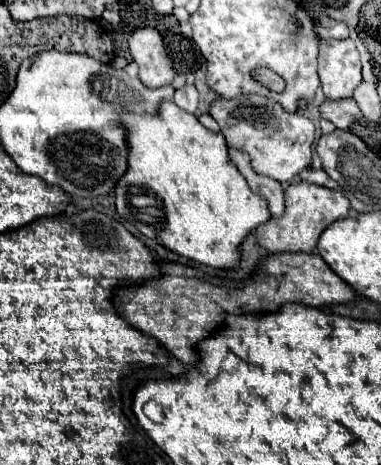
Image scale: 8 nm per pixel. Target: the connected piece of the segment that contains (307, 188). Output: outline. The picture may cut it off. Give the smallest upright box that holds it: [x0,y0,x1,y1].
[254,182,350,252]

